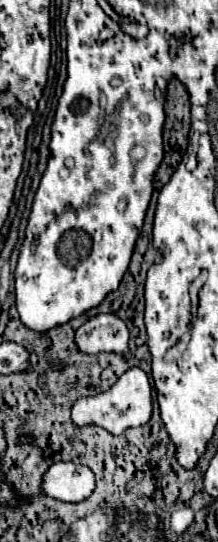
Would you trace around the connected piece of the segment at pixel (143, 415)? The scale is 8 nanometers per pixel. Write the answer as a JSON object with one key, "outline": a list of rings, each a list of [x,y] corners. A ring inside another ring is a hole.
{"outline":[[[129,368],[107,392],[97,396],[79,398],[71,406],[71,422],[75,426],[101,426],[111,434],[121,434],[131,426],[143,426],[151,418],[151,386],[141,368]]]}

